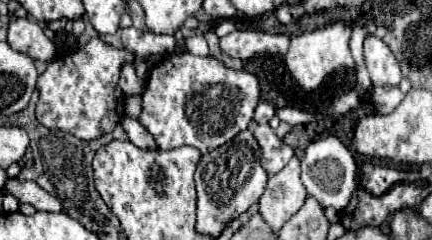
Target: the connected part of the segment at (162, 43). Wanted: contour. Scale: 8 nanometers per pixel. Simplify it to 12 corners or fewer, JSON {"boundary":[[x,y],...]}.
{"boundary":[[121,29],[125,49],[133,53],[139,81],[149,77],[145,57],[170,55],[175,37]]}

